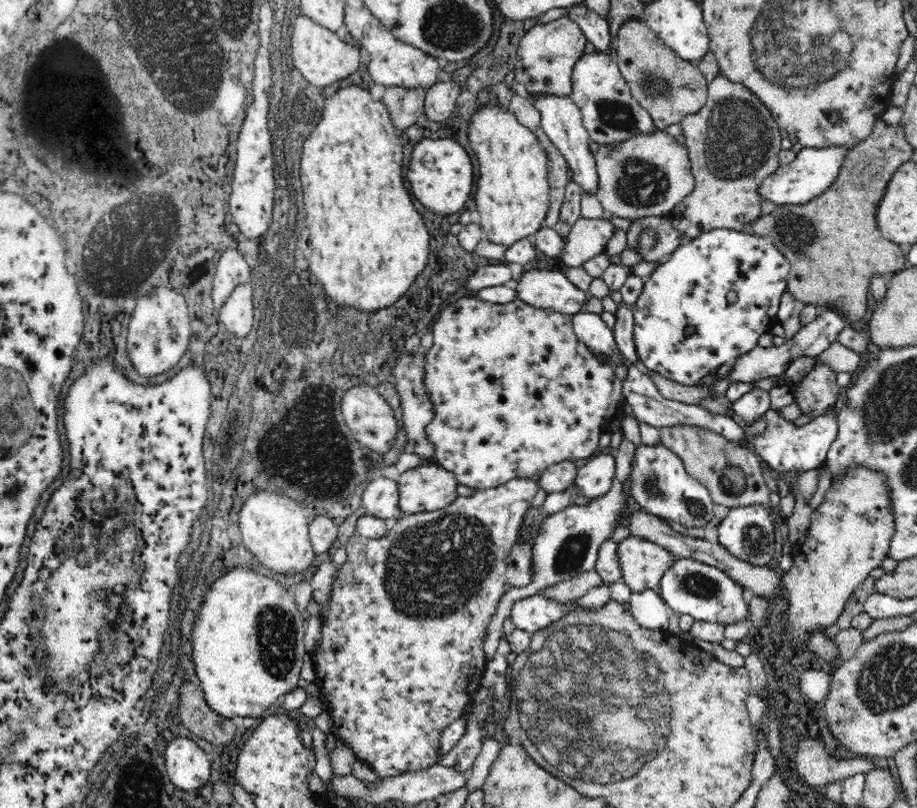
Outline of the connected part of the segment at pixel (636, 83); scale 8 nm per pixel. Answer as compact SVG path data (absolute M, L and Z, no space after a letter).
M628 20L620 26L618 36L614 38L614 56L626 78L632 96L646 108L658 126L658 130L668 128L670 124L680 124L686 116L700 112L708 102L708 80L702 70L686 60L680 60L676 52L666 46L656 32L644 20Z

